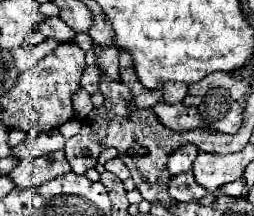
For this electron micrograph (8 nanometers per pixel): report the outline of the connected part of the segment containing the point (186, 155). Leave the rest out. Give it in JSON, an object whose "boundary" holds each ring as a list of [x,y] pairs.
{"boundary":[[[184,145],[184,149],[178,149],[176,153],[172,153],[172,157],[168,159],[168,171],[172,177],[190,171],[194,159],[198,155],[198,149],[192,149],[192,145]]]}

